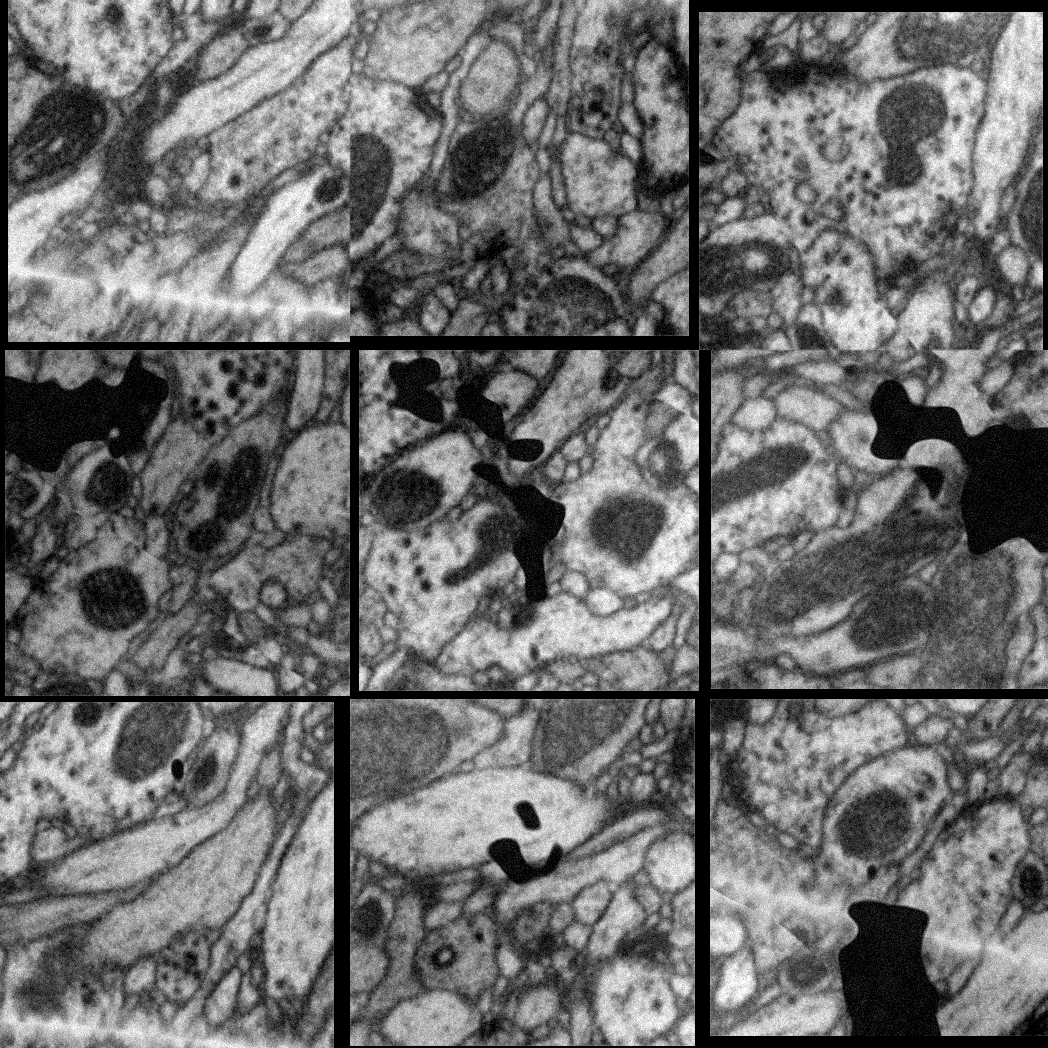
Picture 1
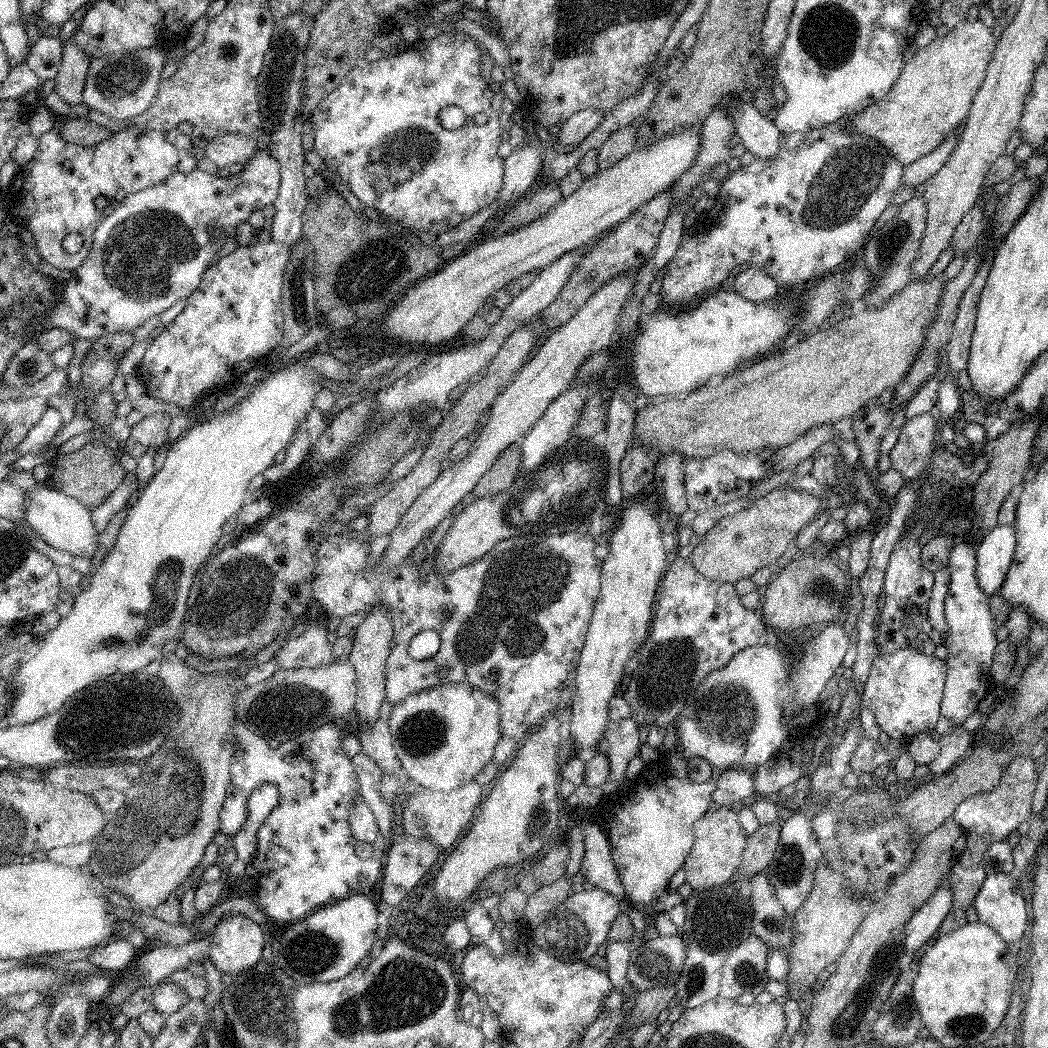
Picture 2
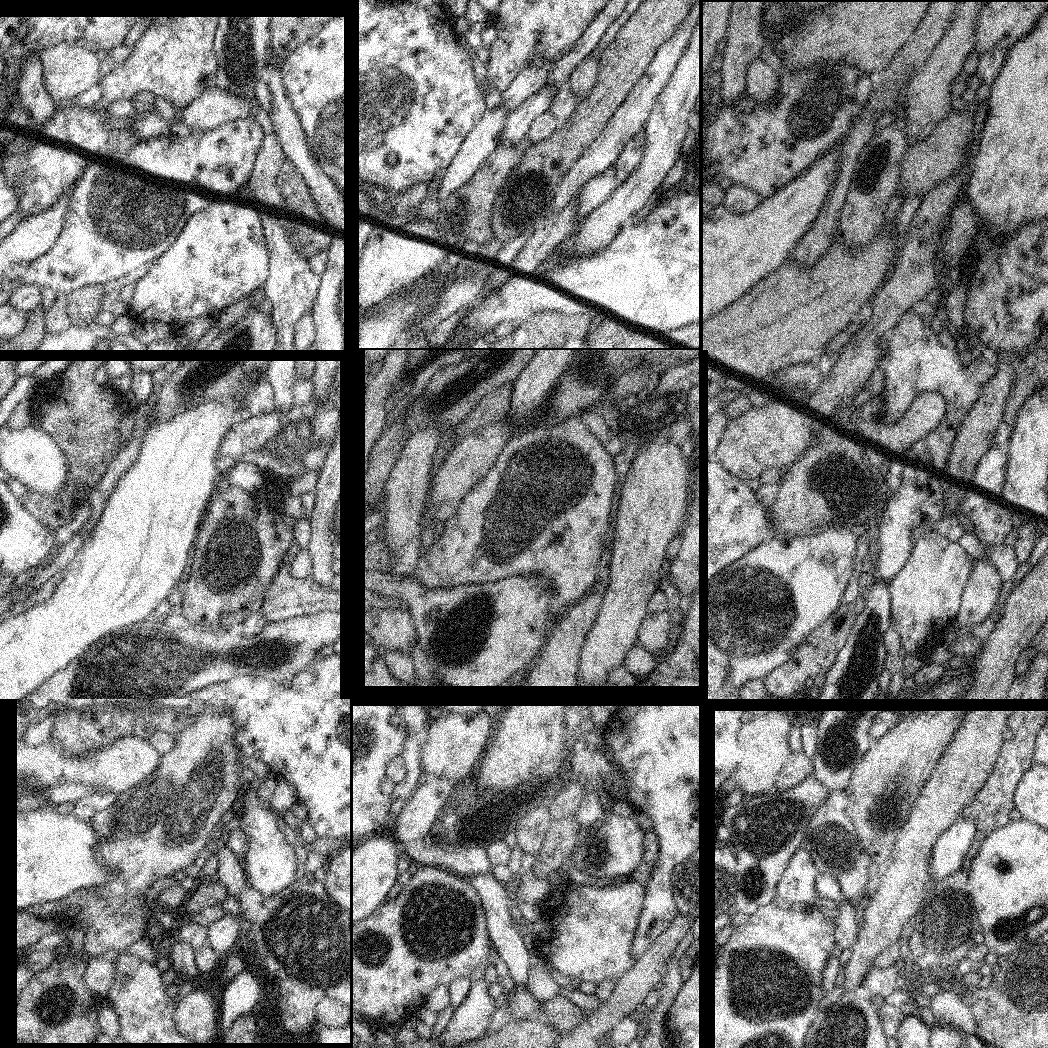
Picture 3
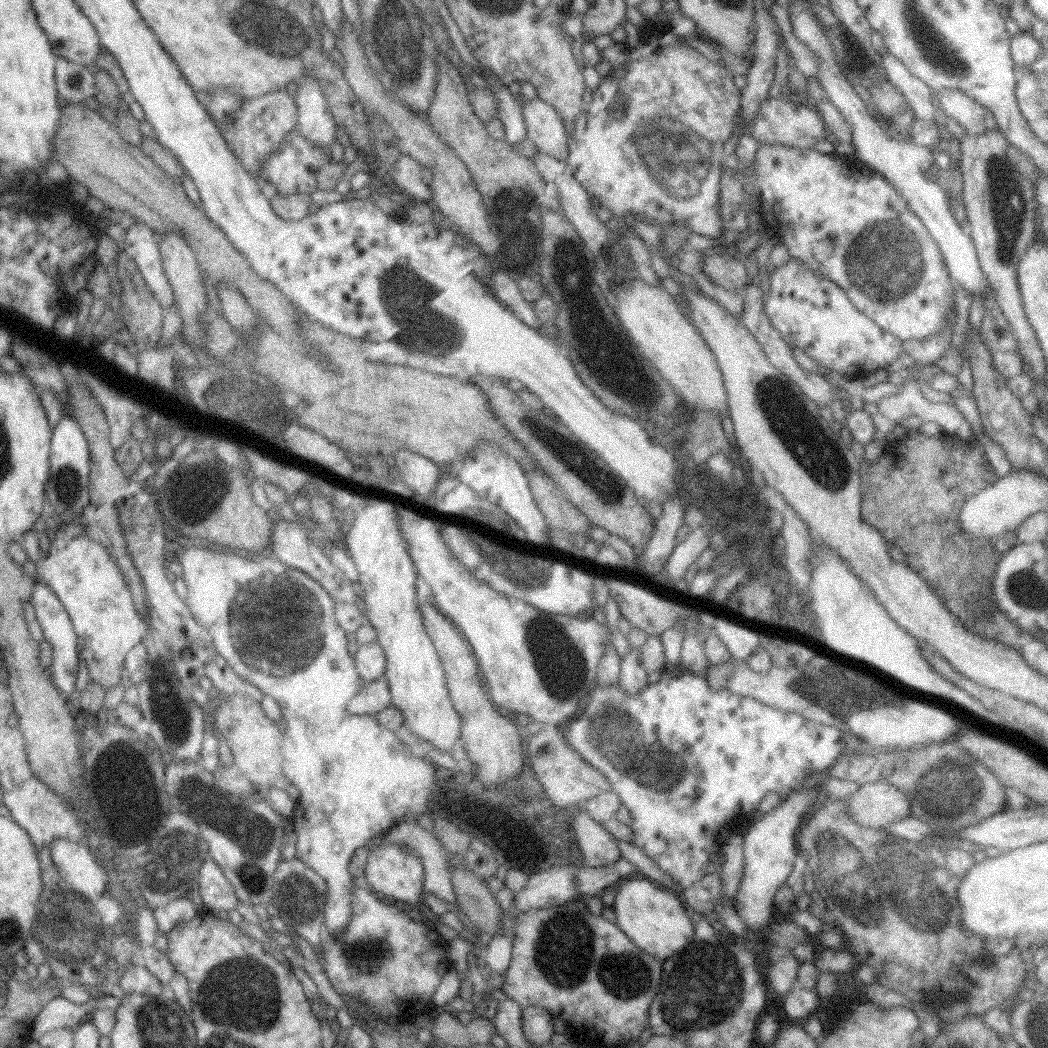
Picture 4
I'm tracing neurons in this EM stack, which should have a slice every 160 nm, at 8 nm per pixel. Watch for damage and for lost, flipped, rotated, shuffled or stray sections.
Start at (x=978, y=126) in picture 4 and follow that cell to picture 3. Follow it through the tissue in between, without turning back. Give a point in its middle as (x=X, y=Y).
(x=69, y=72)

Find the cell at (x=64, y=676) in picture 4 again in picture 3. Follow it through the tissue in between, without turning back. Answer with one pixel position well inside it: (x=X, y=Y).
(x=980, y=599)

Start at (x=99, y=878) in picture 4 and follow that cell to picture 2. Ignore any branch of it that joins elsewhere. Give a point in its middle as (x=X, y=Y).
(x=918, y=931)

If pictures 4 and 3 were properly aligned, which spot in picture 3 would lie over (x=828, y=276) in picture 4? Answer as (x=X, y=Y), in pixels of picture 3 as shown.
(x=198, y=218)

